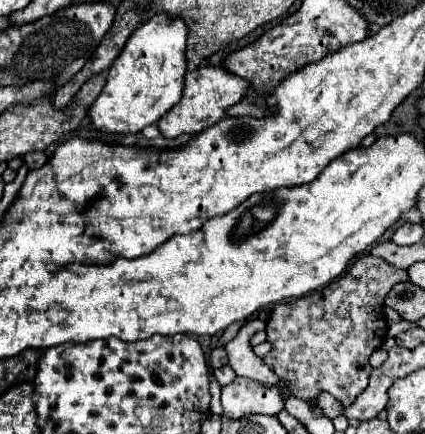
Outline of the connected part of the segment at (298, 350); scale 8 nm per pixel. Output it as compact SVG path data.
M371 253L361 255L347 271L345 275L337 277L329 285L307 293L301 299L281 303L273 309L271 319L267 321L267 341L271 343L271 351L263 357L263 363L269 365L289 387L289 391L297 399L313 401L321 393L331 393L335 399L339 399L345 407L353 403L353 399L365 389L371 373L369 355L379 349L379 345L387 339L387 317L383 313L383 301L393 285L409 281L407 271L397 269L383 261L381 257L375 257Z

